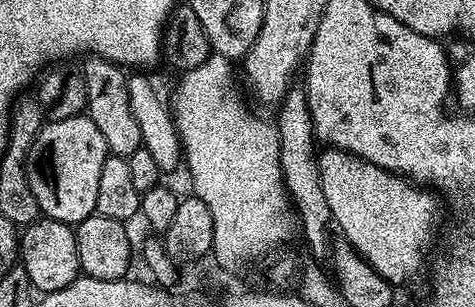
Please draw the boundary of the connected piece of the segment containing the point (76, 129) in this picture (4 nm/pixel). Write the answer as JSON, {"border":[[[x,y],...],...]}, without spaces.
{"border":[[[74,114],[71,118],[47,121],[42,131],[34,138],[32,148],[28,152],[26,161],[26,175],[28,188],[32,188],[32,196],[36,196],[39,211],[45,217],[61,222],[77,224],[96,211],[96,191],[100,185],[100,172],[104,169],[104,160],[108,151],[104,144],[104,136],[100,136],[100,128],[92,124],[92,120],[85,114]]]}

